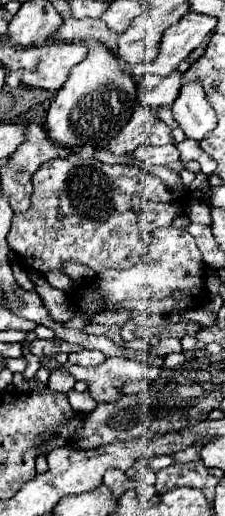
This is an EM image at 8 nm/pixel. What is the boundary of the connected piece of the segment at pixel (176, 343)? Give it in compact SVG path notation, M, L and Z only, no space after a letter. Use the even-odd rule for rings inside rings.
M161 338L153 348L151 354L157 354L161 358L165 358L171 352L181 352L181 340L179 338Z

